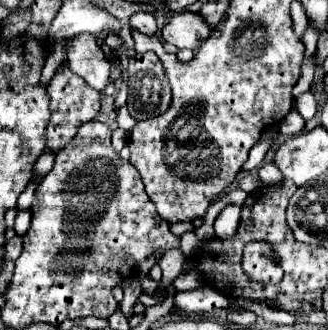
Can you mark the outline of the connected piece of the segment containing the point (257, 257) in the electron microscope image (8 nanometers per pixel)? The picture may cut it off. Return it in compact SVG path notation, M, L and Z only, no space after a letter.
M249 243L243 251L243 271L257 283L279 283L283 271L273 263L273 251L267 243Z

